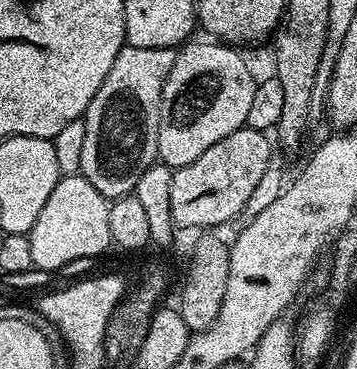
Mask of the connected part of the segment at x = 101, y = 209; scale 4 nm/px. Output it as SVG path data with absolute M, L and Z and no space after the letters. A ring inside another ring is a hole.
M81 174L62 176L52 194L48 194L48 202L44 202L44 210L40 210L40 218L36 218L36 226L32 226L28 234L33 267L54 272L65 264L98 256L106 247L109 249L112 244L108 230L109 209L106 197L88 182L88 178Z

